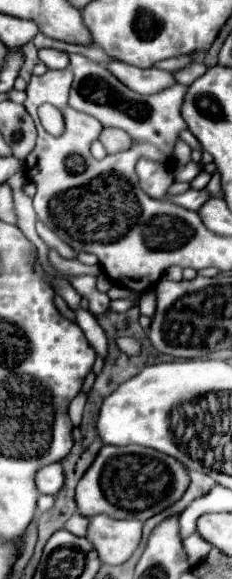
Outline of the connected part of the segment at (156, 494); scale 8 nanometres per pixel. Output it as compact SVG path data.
M104 445L100 449L100 453L96 455L94 463L90 465L90 469L84 473L84 477L78 481L76 487L76 503L78 503L78 511L84 517L94 517L94 515L108 515L112 519L138 519L138 521L146 521L154 515L158 515L160 511L168 509L170 505L174 505L186 491L186 487L190 485L190 475L186 471L186 467L170 457L164 455L160 451L142 447L142 445L126 445L126 447L114 447L114 445Z

